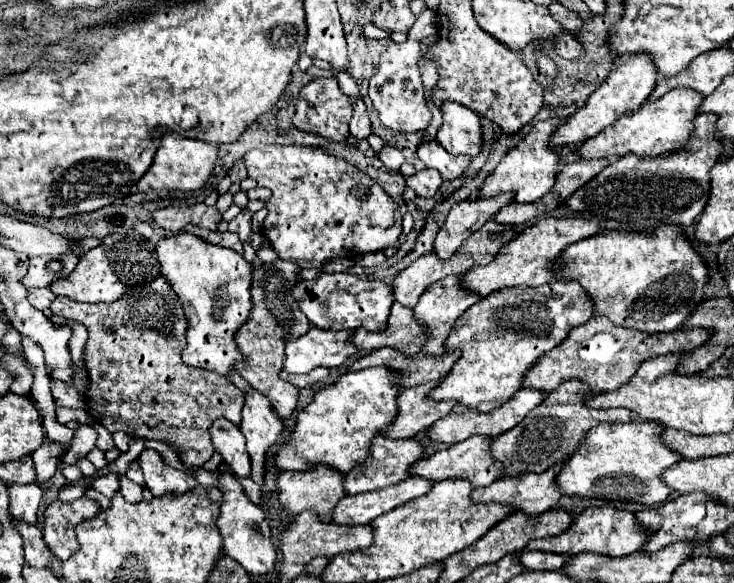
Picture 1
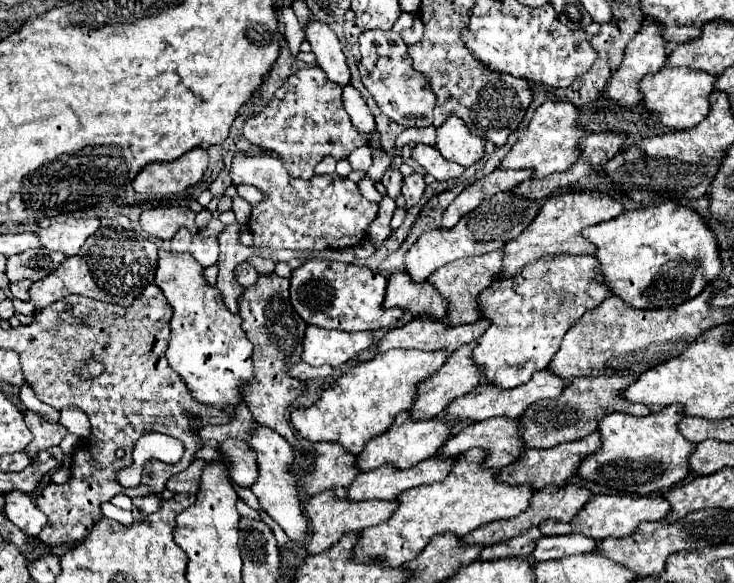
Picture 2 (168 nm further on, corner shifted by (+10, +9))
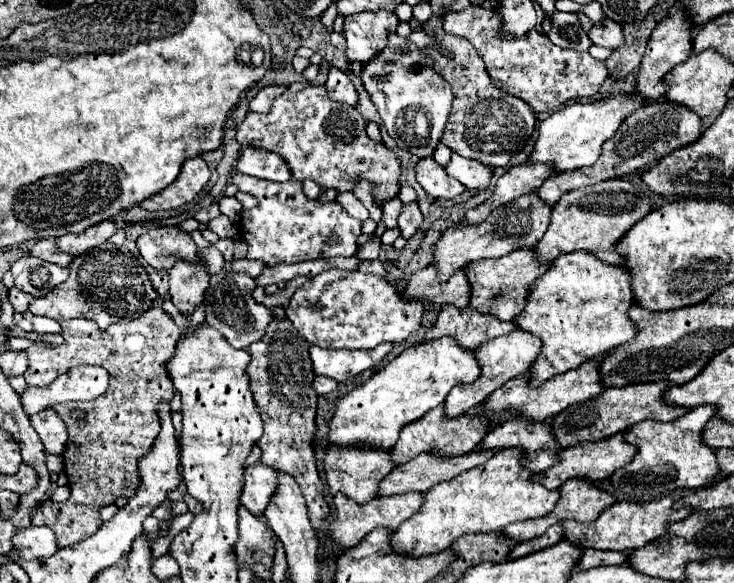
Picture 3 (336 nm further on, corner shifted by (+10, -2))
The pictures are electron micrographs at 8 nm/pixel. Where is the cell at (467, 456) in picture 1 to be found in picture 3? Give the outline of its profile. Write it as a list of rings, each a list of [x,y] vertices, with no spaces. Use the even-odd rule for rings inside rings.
[[[520,416],[494,426],[476,450],[496,450],[512,446],[522,446],[520,462],[532,472],[542,472],[556,462],[558,446],[554,444],[554,436],[550,436],[550,424],[546,420],[522,420]]]

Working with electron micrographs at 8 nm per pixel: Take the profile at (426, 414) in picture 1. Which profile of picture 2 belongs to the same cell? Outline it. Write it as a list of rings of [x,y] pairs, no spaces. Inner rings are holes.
[[[470,343],[470,345],[464,345],[462,349],[454,351],[450,355],[450,359],[446,361],[446,365],[436,375],[432,375],[428,381],[422,381],[422,385],[418,387],[418,399],[416,399],[414,407],[410,409],[414,419],[438,417],[450,405],[450,401],[454,401],[456,397],[460,397],[464,393],[470,393],[472,389],[478,387],[478,383],[482,383],[482,369],[478,369],[478,365],[474,365],[474,361],[472,361],[474,345],[476,343]]]

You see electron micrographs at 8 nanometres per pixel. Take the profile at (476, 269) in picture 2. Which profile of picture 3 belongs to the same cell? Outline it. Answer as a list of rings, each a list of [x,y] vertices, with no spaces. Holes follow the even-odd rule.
[[[520,248],[514,250],[498,260],[478,260],[472,262],[464,268],[464,274],[470,282],[472,288],[472,296],[470,296],[470,308],[494,316],[498,320],[514,320],[514,316],[518,312],[522,312],[524,302],[526,302],[526,284],[530,284],[530,280],[536,280],[538,276],[542,276],[542,272],[546,272],[546,264],[536,264],[536,256],[532,248]]]

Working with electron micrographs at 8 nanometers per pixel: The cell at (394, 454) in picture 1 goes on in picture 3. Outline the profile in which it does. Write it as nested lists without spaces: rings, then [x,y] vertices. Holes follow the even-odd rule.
[[[440,404],[438,408],[430,410],[420,420],[410,422],[402,428],[400,438],[398,438],[396,446],[392,448],[392,462],[396,466],[400,466],[400,464],[406,464],[406,462],[410,462],[412,458],[416,458],[420,454],[430,454],[430,456],[436,456],[436,458],[462,456],[462,454],[474,450],[482,442],[482,436],[488,432],[488,424],[490,424],[490,418],[480,416],[480,414],[476,414],[476,416],[464,414],[460,418],[446,418],[444,408]]]

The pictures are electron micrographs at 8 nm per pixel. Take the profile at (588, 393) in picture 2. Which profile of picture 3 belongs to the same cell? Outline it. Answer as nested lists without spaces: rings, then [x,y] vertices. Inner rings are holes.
[[[648,382],[648,384],[630,384],[624,388],[606,388],[594,400],[574,404],[574,408],[566,408],[566,412],[552,416],[552,420],[550,420],[552,434],[560,448],[568,448],[568,446],[576,446],[580,442],[604,440],[616,432],[624,432],[630,424],[636,424],[642,420],[670,422],[678,416],[678,408],[666,408],[666,404],[658,404],[658,396],[668,386],[670,384]]]

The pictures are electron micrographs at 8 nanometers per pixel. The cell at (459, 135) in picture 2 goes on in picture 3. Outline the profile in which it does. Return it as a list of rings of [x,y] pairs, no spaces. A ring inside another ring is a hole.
[[[452,152],[452,158],[444,168],[446,168],[448,176],[462,182],[468,190],[484,190],[490,182],[490,174],[492,174],[492,170],[486,164],[482,164],[478,160],[462,158],[456,152]]]

